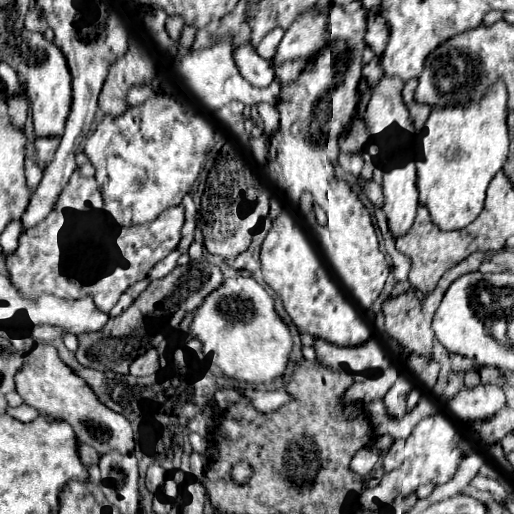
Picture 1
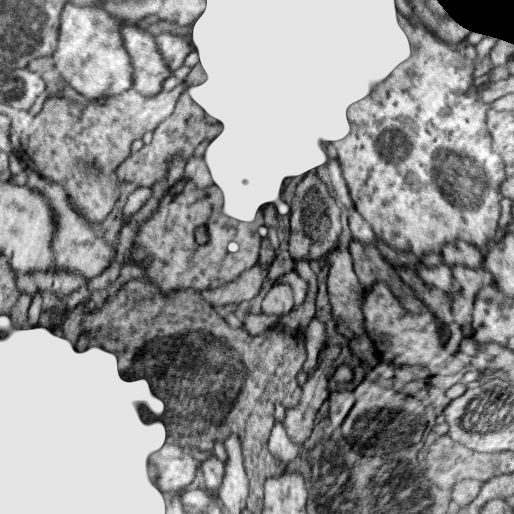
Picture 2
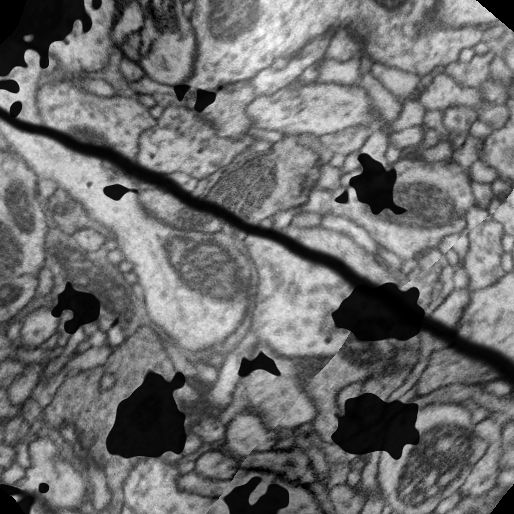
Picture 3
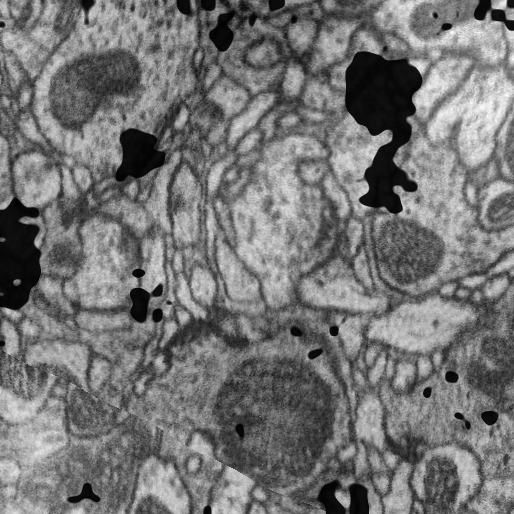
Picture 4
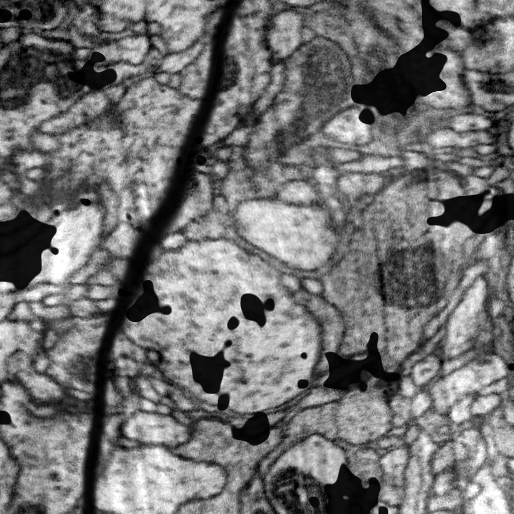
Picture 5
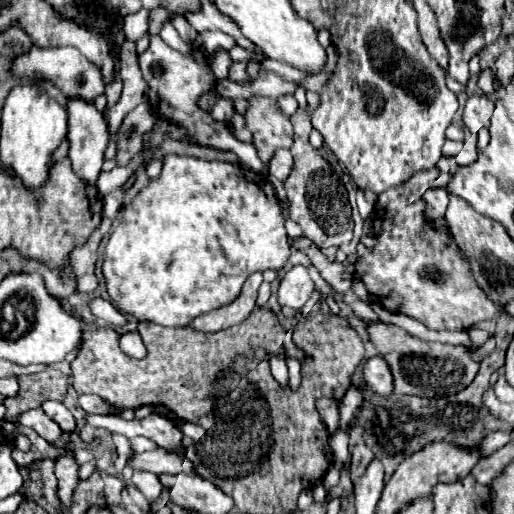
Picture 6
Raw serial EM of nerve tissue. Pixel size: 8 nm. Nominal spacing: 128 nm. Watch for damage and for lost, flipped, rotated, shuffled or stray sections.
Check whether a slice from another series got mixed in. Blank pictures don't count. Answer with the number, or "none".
none

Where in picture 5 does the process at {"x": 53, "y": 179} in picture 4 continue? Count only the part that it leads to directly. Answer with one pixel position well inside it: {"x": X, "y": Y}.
{"x": 134, "y": 50}

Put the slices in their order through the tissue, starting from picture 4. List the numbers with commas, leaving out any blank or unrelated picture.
4, 2, 6, 5, 1, 3

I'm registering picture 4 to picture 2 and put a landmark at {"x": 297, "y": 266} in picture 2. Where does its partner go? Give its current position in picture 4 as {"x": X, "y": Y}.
{"x": 190, "y": 250}

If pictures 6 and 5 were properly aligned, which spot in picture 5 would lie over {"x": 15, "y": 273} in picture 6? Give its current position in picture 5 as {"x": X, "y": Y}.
{"x": 254, "y": 484}

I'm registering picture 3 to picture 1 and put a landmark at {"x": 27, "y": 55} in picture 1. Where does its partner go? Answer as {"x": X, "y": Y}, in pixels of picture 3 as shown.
{"x": 156, "y": 8}

